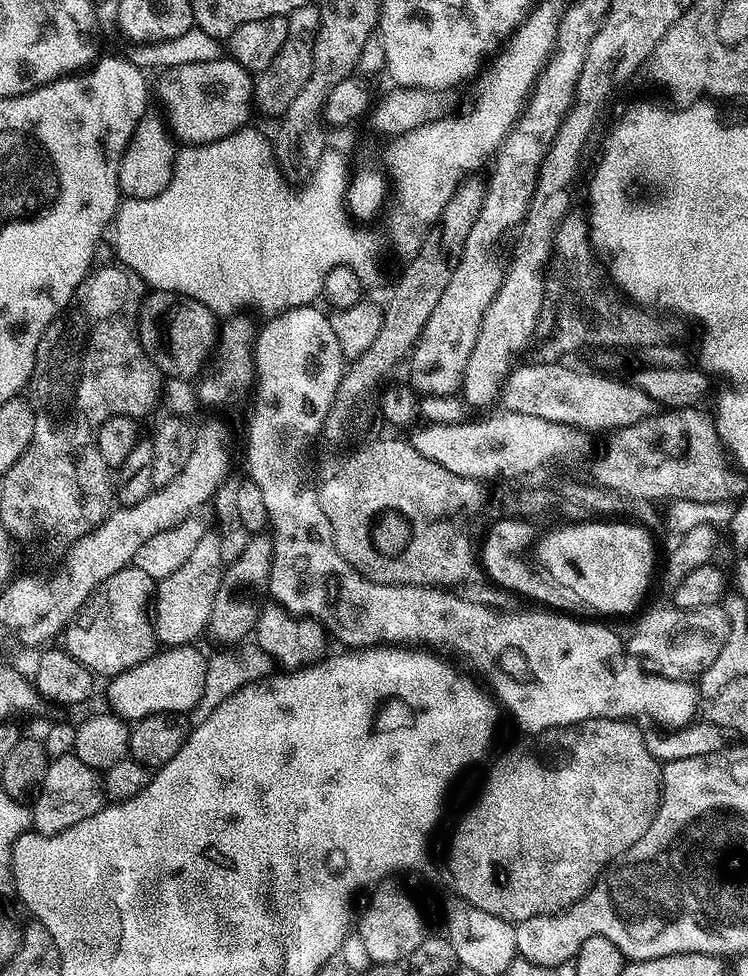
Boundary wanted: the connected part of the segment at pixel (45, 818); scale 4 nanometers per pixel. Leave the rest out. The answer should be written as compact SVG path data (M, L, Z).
M75 754L58 756L48 761L46 778L42 778L40 790L30 804L32 828L49 836L70 826L78 826L85 818L98 814L106 807L102 776L97 769L86 766Z

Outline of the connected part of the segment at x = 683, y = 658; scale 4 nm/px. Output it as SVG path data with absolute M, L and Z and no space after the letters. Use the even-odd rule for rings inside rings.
M720 604L690 610L667 607L652 608L637 622L632 637L627 637L626 650L643 664L647 673L670 680L699 678L726 646L730 634L728 615Z

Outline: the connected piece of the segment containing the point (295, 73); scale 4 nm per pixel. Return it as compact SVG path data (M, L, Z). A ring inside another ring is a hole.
M310 2L306 6L298 6L286 17L288 29L286 30L286 42L282 42L282 50L278 50L274 62L266 66L266 70L258 73L254 80L254 104L268 116L279 118L284 111L298 98L302 86L306 86L306 78L310 78L314 66L314 44L318 38L320 29L319 3Z

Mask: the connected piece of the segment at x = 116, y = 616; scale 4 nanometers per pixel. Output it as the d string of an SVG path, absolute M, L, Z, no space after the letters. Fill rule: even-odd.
M131 566L110 574L86 598L74 618L64 625L62 647L97 677L113 678L157 651L156 631L152 626L150 605L154 600L154 582L142 570Z

